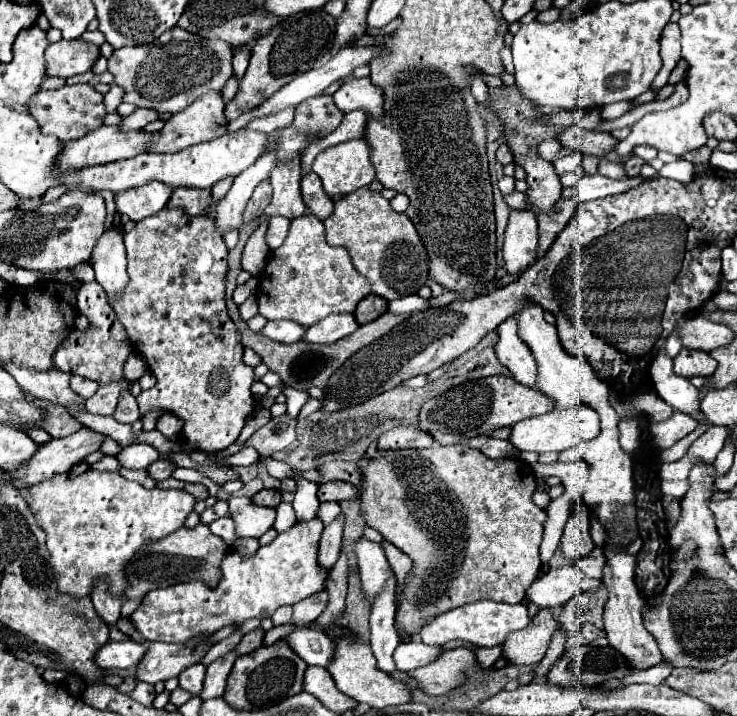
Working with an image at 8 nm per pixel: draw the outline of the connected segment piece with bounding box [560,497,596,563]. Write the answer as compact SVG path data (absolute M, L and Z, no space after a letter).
M582 497L576 499L576 509L570 513L570 519L566 523L564 535L562 535L562 553L570 563L576 563L582 555L588 555L596 549L594 541L590 539L590 515L588 507L582 503Z

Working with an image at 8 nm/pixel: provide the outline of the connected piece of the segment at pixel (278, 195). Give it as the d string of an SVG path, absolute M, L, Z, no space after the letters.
M300 161L294 163L276 163L270 173L270 183L274 189L272 201L266 207L266 215L282 215L288 219L296 219L306 213L306 205L300 195Z

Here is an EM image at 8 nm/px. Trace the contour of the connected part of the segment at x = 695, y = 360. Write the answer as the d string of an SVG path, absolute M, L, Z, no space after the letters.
M682 349L674 359L674 373L682 377L694 377L694 375L712 375L716 371L716 361L706 351L696 349Z

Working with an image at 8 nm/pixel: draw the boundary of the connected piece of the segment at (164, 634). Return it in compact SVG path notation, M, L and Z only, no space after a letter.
M320 519L298 521L270 545L262 545L252 557L240 557L230 551L222 561L222 579L216 589L210 589L204 581L154 589L146 593L142 605L130 619L148 641L184 643L200 633L214 633L230 623L242 623L252 617L272 617L278 607L294 605L326 589L328 571L318 567L318 539L322 529Z

